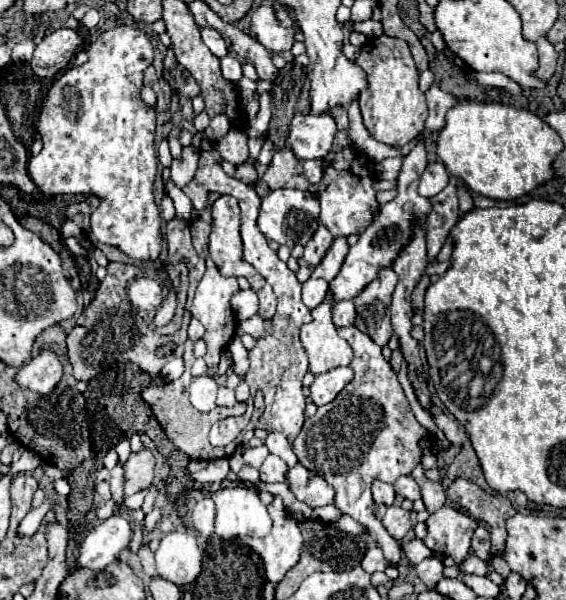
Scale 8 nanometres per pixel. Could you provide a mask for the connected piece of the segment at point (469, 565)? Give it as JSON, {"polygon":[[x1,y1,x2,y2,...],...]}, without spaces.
{"polygon":[[473,556,473,558,469,558,469,560,465,560,465,562,461,564,459,572,461,572,461,574,477,574,477,576,487,576,489,568,487,568,487,562,483,562,483,560,479,560,477,556]]}

